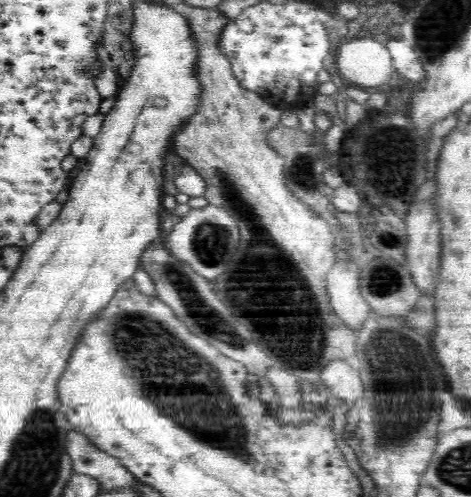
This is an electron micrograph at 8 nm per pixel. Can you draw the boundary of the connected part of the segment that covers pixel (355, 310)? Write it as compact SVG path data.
M336 262L326 280L330 302L334 304L332 308L336 310L336 316L355 332L362 329L362 324L370 318L370 308L366 306L358 290L358 274L358 262Z

